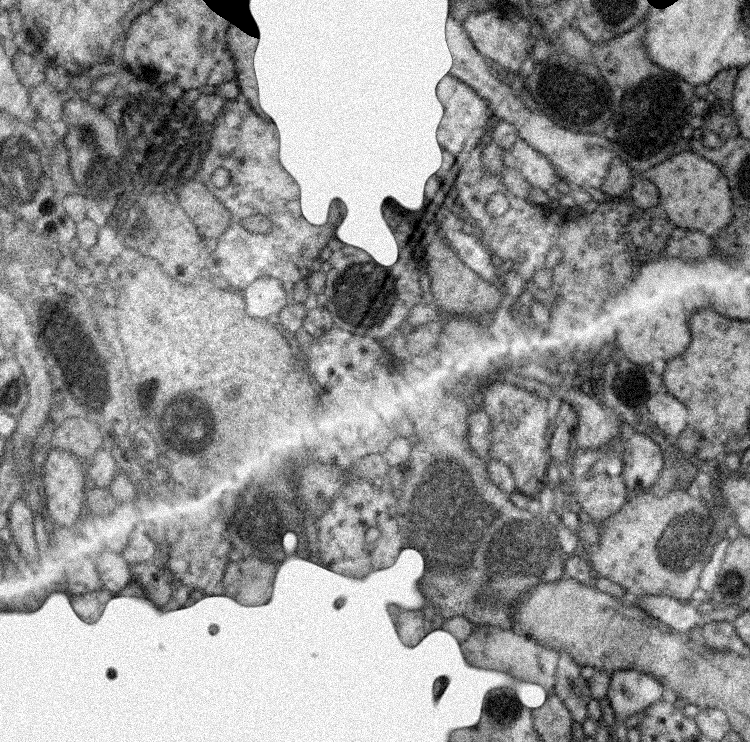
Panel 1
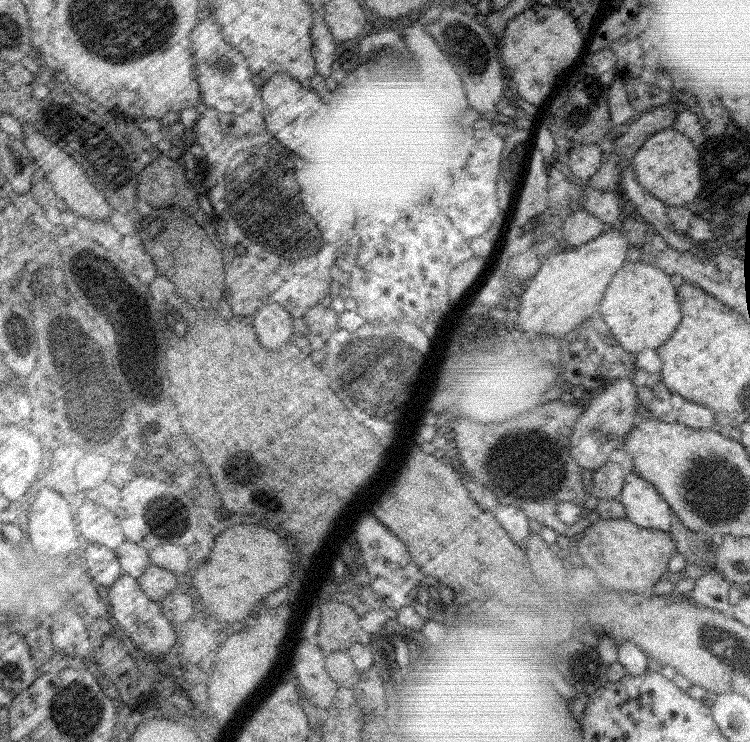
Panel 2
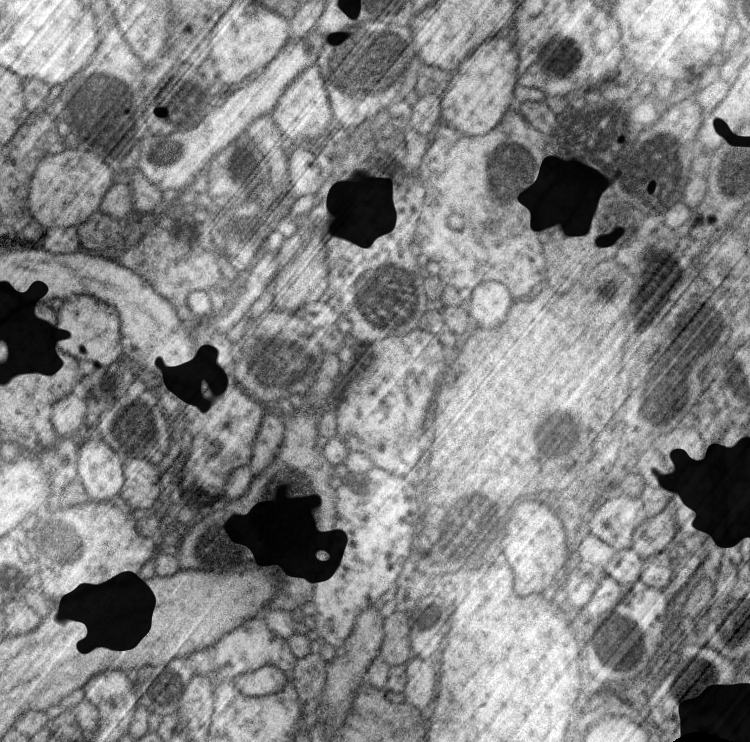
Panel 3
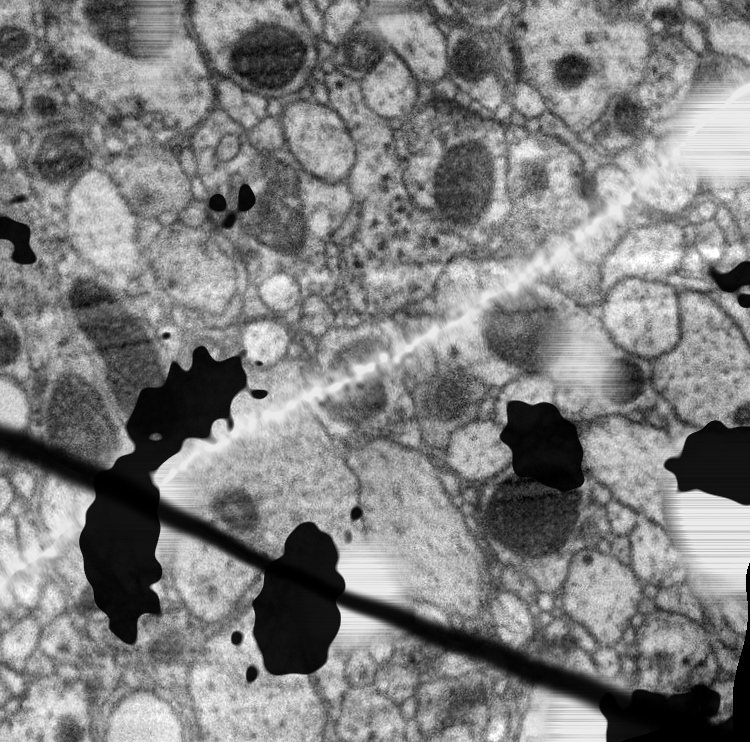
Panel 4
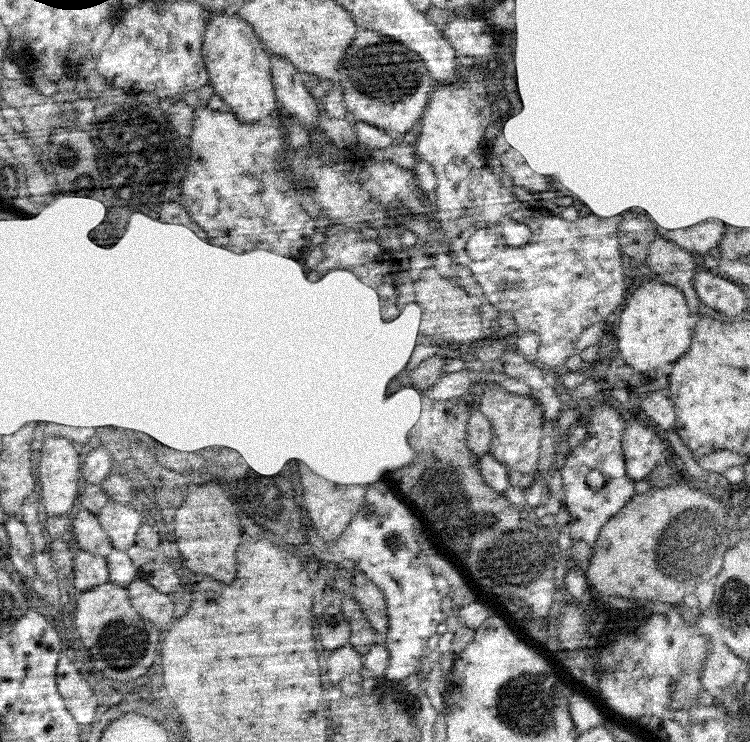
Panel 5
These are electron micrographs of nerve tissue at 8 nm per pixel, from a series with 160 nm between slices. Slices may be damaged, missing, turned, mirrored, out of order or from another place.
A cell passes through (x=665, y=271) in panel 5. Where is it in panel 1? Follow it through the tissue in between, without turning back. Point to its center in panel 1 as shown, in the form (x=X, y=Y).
(x=681, y=245)

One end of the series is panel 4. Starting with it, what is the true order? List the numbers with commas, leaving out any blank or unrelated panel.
4, 2, 3, 1, 5

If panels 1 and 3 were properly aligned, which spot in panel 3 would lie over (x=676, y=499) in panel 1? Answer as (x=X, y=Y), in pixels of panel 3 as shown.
(x=65, y=496)

